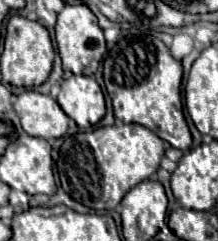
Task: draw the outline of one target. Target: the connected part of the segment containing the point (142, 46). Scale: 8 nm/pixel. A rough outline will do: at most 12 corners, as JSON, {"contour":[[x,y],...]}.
{"contour":[[155,36],[103,62],[115,118],[189,150],[183,66]]}

